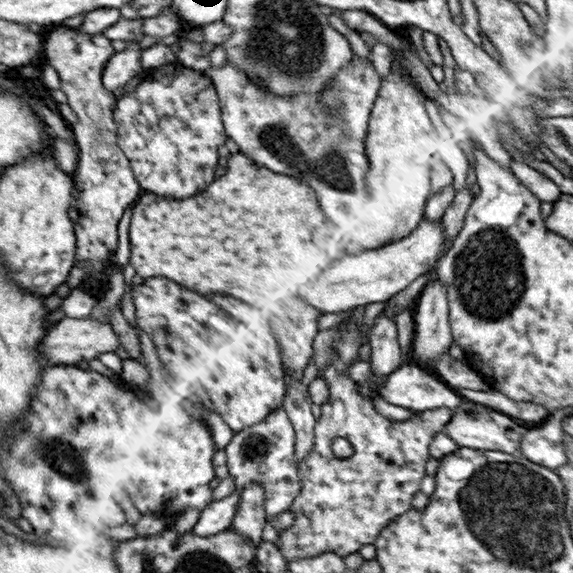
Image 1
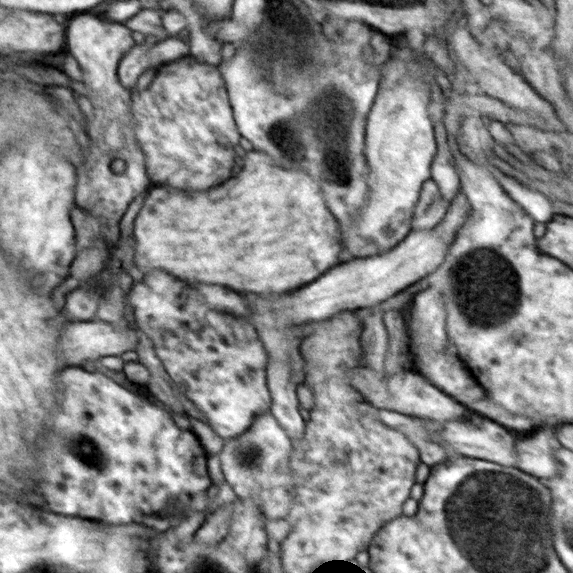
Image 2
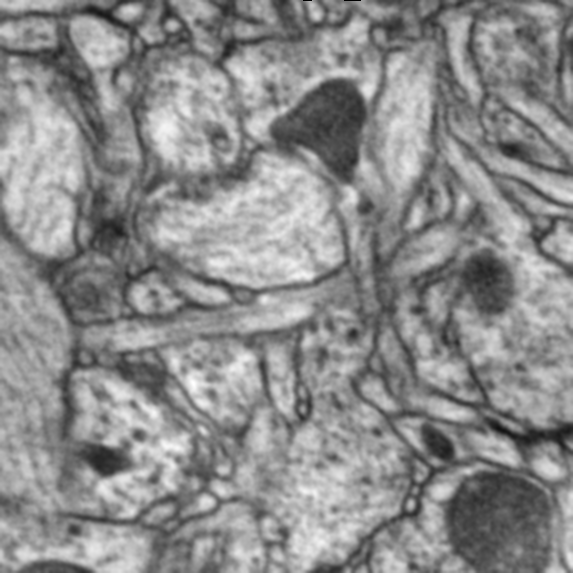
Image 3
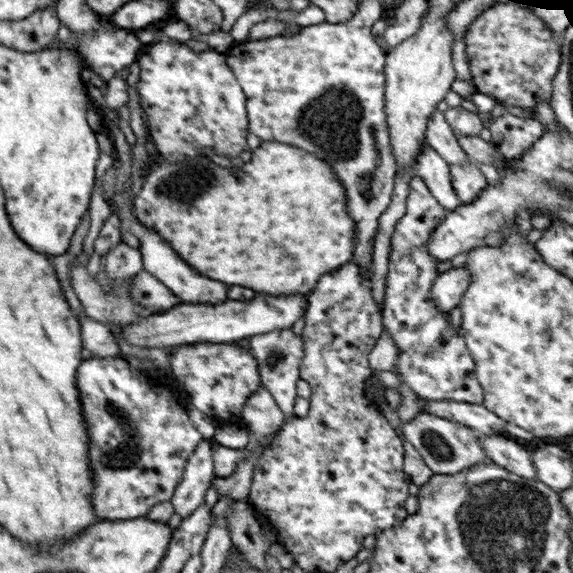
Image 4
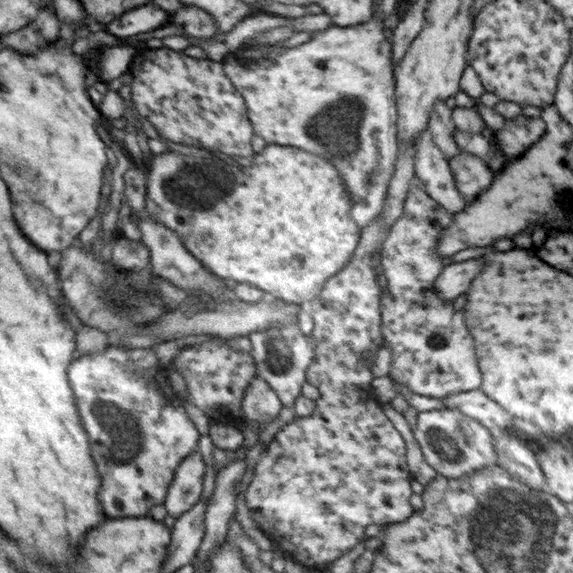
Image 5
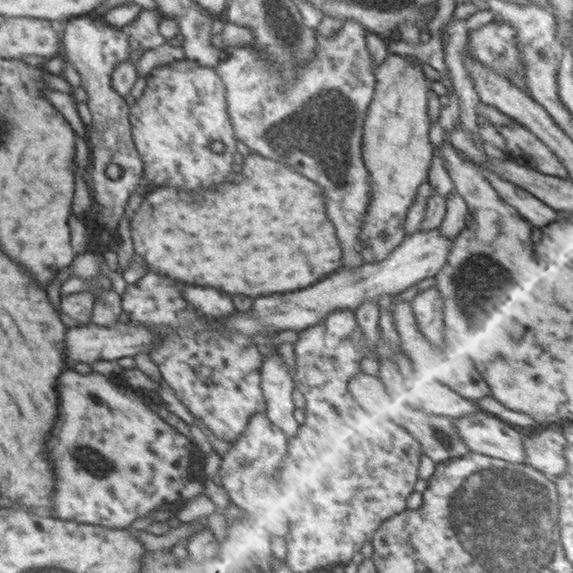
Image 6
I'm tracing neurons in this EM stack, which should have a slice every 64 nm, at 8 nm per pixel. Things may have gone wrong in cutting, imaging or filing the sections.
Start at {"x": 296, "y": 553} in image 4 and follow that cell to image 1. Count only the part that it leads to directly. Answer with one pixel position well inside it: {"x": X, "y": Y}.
{"x": 343, "y": 504}

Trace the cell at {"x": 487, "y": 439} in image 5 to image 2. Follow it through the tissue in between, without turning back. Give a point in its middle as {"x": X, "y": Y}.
{"x": 433, "y": 449}

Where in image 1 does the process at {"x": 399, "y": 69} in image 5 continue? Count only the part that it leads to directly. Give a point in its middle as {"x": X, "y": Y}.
{"x": 403, "y": 144}

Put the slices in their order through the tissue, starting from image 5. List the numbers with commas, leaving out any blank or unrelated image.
5, 4, 3, 6, 2, 1

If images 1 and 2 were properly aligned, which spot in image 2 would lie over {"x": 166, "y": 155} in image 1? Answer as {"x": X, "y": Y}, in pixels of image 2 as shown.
{"x": 180, "y": 150}

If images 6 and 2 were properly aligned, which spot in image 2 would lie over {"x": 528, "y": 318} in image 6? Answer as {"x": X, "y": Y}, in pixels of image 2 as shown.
{"x": 525, "y": 324}

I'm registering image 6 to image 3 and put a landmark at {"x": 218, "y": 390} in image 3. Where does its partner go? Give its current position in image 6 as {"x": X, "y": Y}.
{"x": 213, "y": 395}

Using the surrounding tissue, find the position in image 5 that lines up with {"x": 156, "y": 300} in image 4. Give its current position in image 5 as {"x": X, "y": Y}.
{"x": 159, "y": 298}

